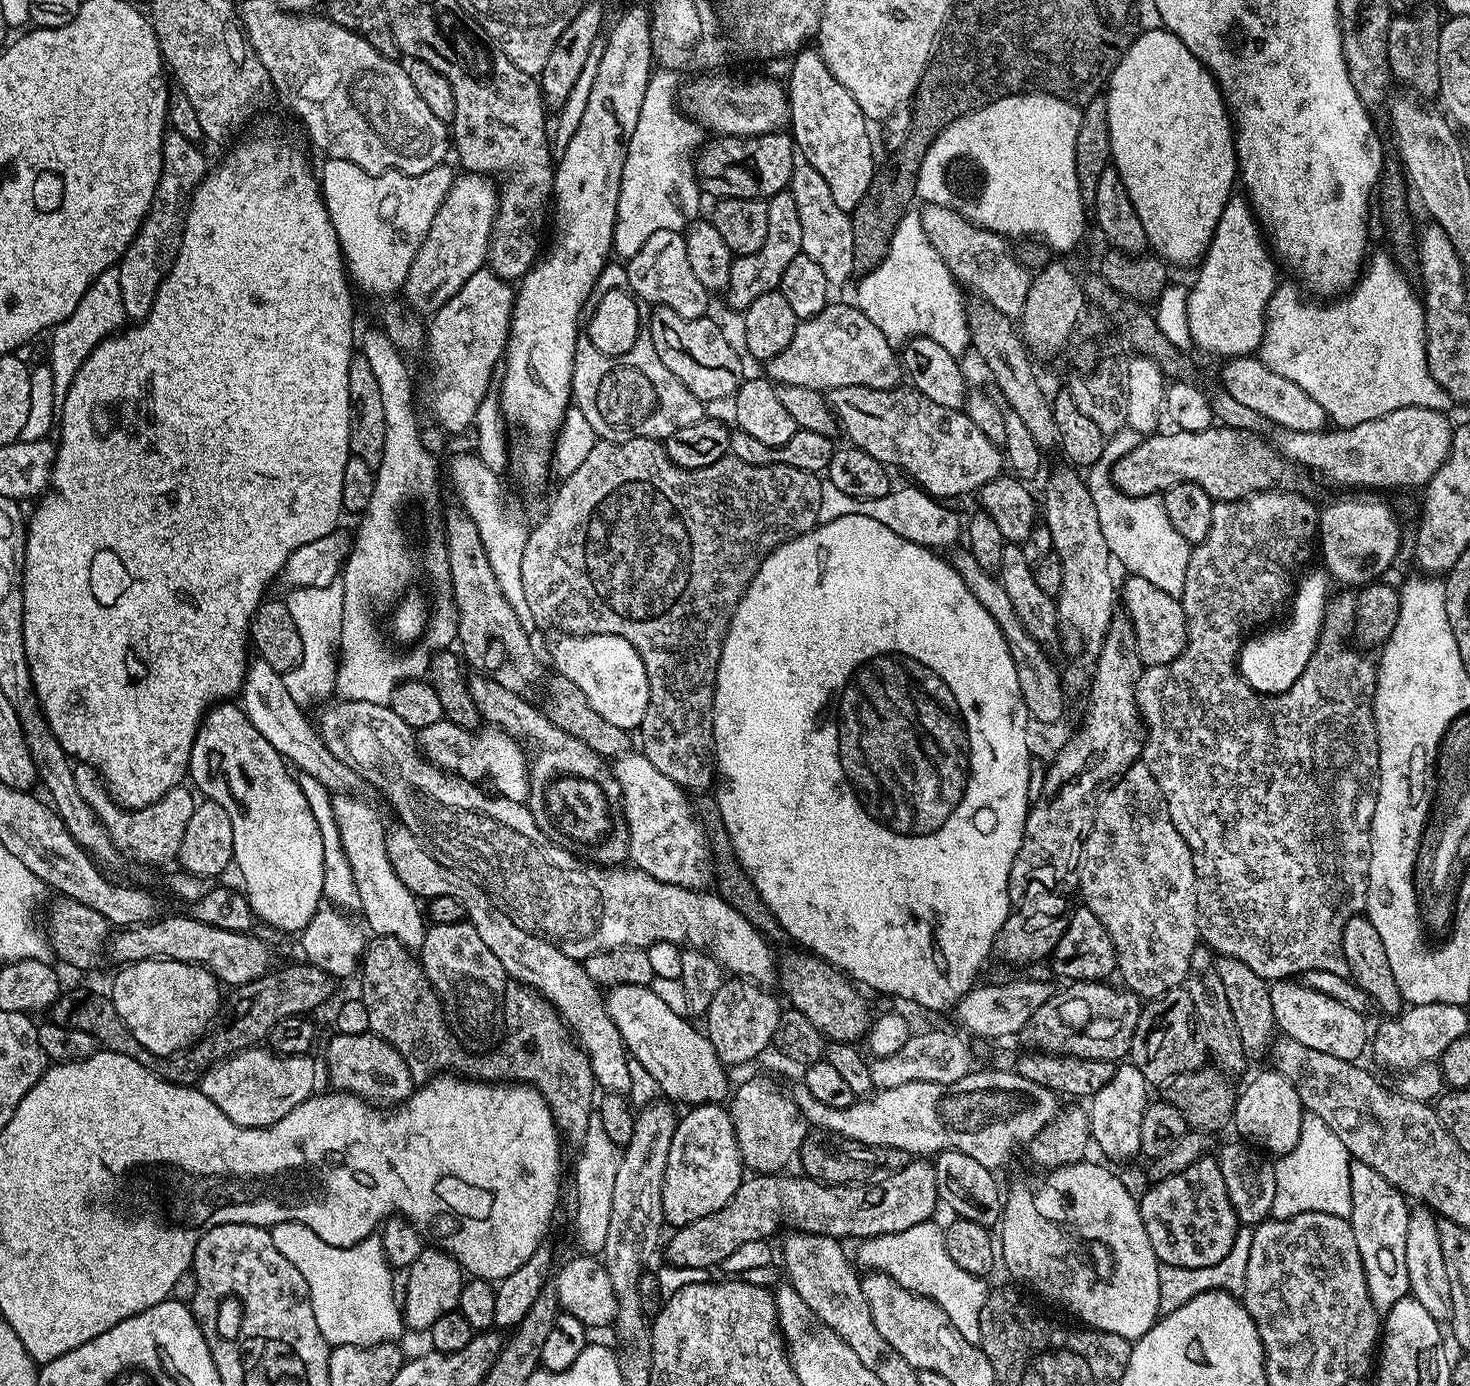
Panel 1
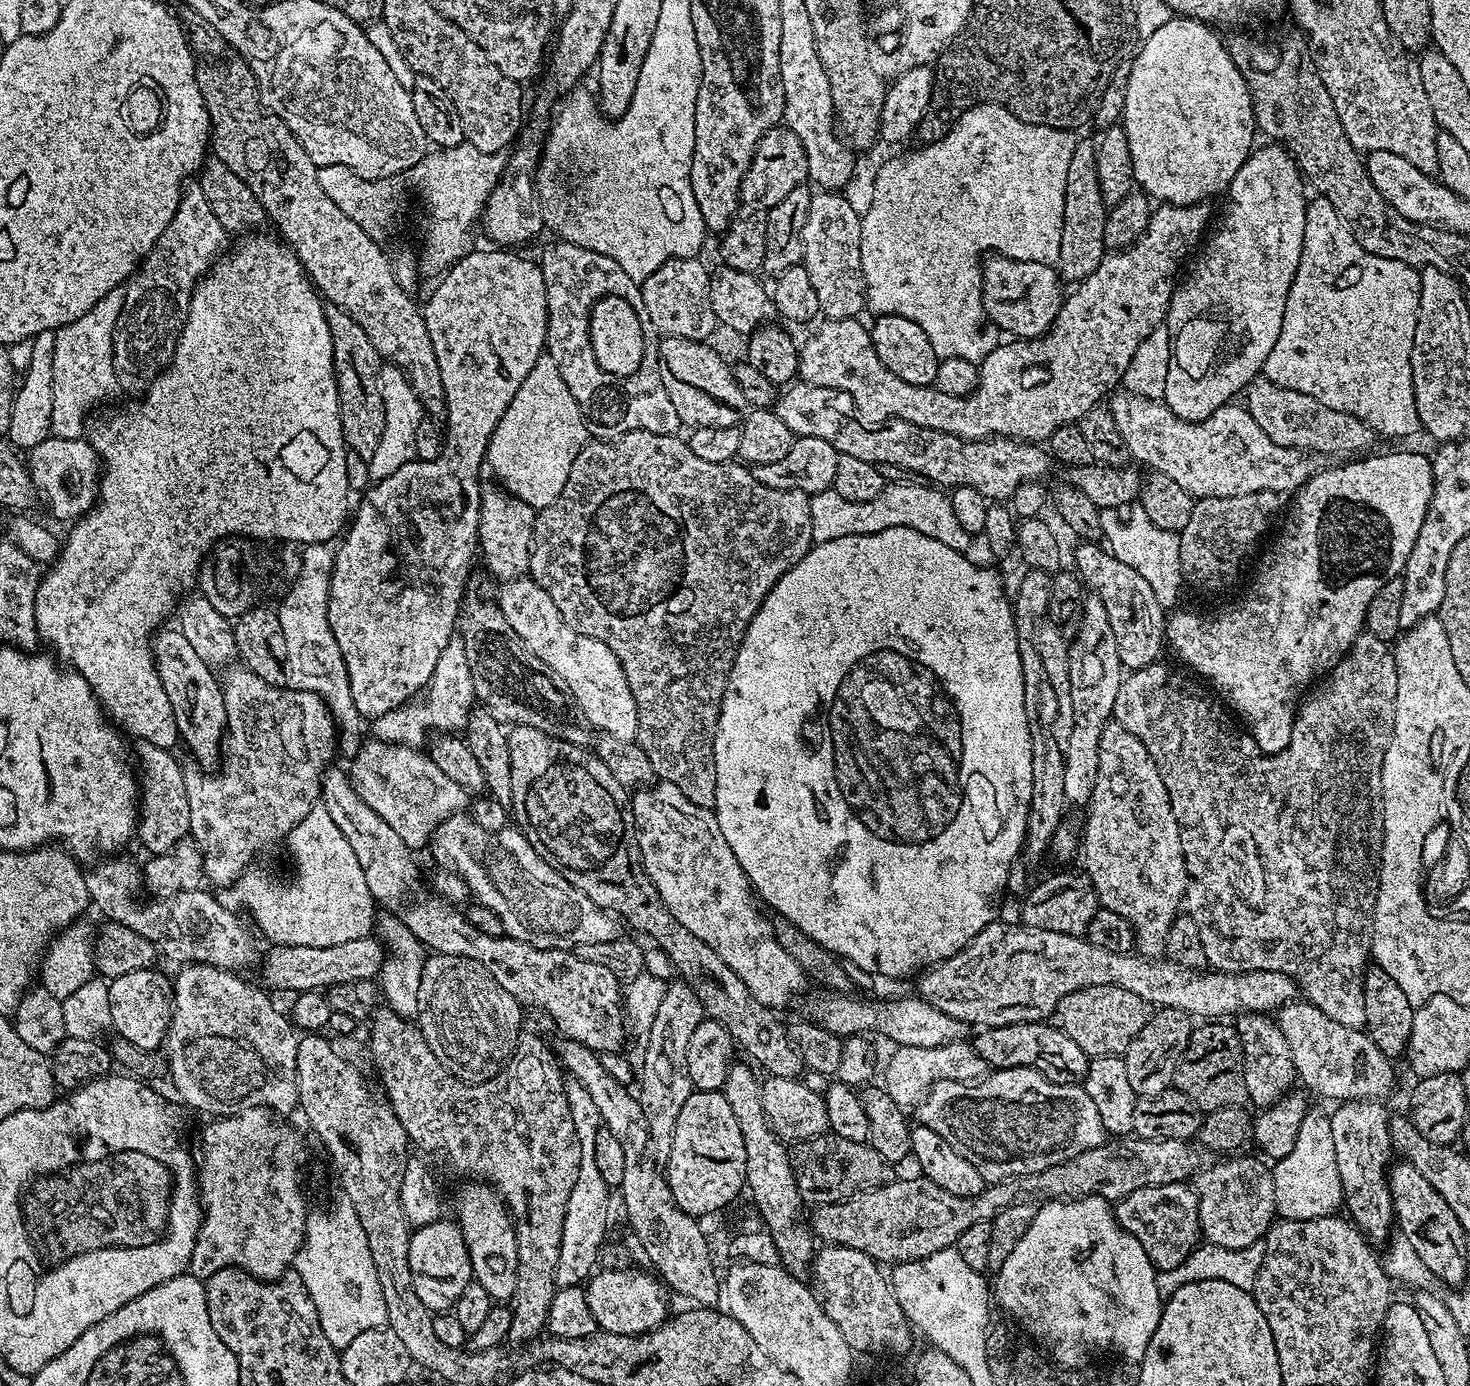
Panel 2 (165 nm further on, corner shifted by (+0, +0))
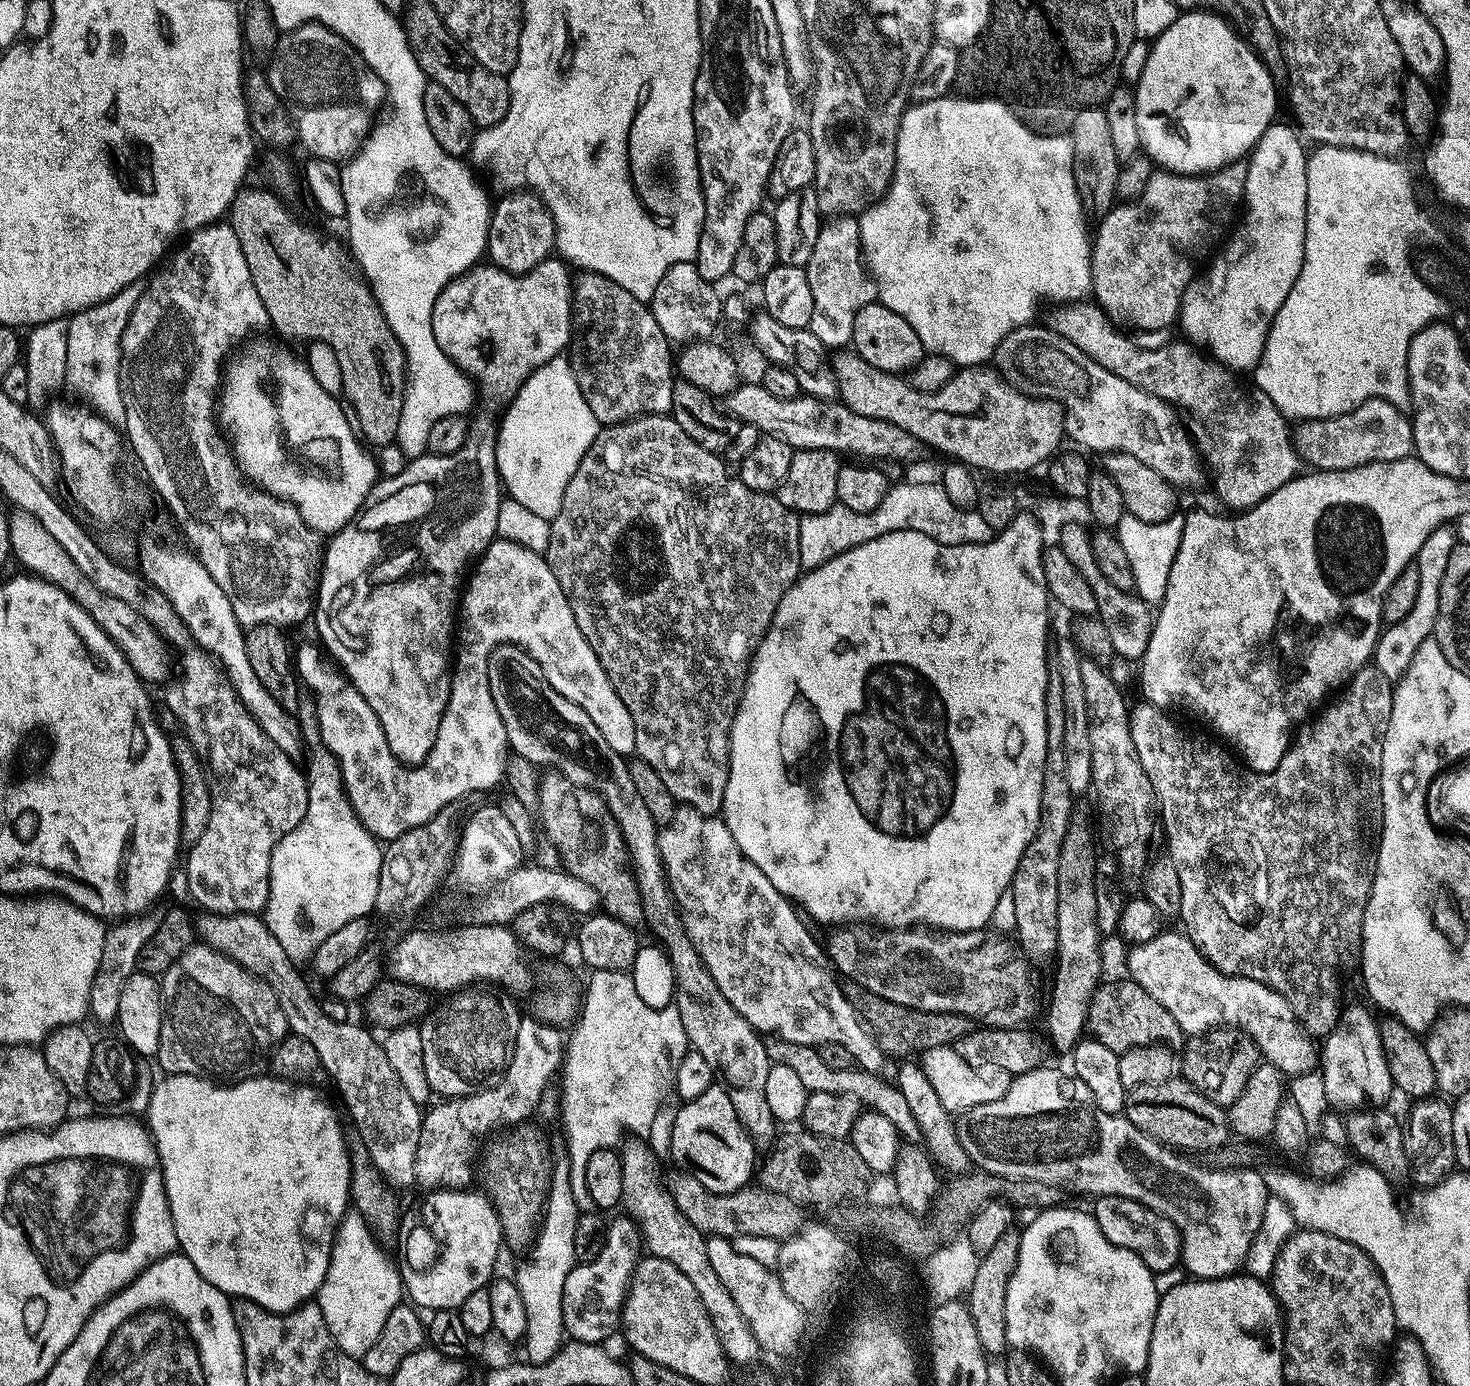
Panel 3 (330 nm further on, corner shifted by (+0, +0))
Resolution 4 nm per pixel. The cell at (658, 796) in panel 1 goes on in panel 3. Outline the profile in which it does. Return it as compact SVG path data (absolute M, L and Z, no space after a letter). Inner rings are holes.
M687 806L677 807L672 821L659 829L656 842L671 899L684 915L683 931L698 950L726 1002L746 1018L748 1025L766 1034L772 1032L768 1034L791 1044L819 1046L838 1042L838 1046L850 1050L853 1061L864 1071L879 1073L886 1063L885 1054L842 994L840 980L808 953L812 938L800 921L801 913L773 886L770 878L742 854L723 819L703 816Z

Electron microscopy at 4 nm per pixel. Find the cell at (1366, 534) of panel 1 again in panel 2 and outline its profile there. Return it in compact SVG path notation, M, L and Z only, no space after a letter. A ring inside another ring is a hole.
M1384 452L1381 456L1372 455L1368 454L1363 458L1352 458L1347 462L1337 463L1340 464L1337 468L1325 467L1315 476L1311 476L1303 486L1296 489L1291 497L1291 500L1293 500L1292 505L1288 508L1288 517L1285 518L1284 525L1281 526L1280 533L1276 536L1276 541L1261 554L1260 561L1256 564L1256 573L1252 576L1252 585L1249 586L1248 593L1237 604L1232 604L1229 608L1222 609L1221 612L1212 612L1209 616L1203 616L1200 612L1180 612L1181 610L1176 610L1167 617L1167 647L1169 649L1173 648L1193 668L1191 671L1197 677L1203 678L1209 685L1216 684L1217 689L1215 688L1215 691L1227 701L1230 708L1230 703L1232 703L1233 710L1237 712L1235 715L1242 721L1245 729L1252 730L1255 724L1260 724L1263 720L1277 720L1284 727L1272 728L1269 732L1259 733L1259 743L1264 746L1269 744L1272 747L1269 749L1276 750L1290 742L1291 727L1296 723L1298 705L1302 700L1300 691L1311 680L1317 679L1316 681L1319 681L1321 677L1331 672L1332 665L1338 663L1341 656L1348 651L1348 647L1354 643L1356 637L1360 635L1364 628L1366 606L1370 606L1370 598L1374 598L1374 594L1378 594L1378 590L1382 590L1382 586L1386 586L1386 582L1390 582L1390 578L1403 573L1406 562L1410 558L1410 550L1414 550L1418 530L1422 530L1422 522L1426 518L1426 510L1430 506L1432 487L1434 486L1431 459L1427 455L1424 457L1420 452Z

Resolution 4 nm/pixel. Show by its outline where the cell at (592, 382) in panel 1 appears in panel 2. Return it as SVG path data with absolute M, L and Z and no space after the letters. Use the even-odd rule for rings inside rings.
M556 242L553 248L545 250L544 257L539 257L538 263L540 269L544 272L544 281L548 287L548 343L546 345L546 352L547 355L554 358L554 362L558 362L558 366L562 370L562 378L566 378L566 384L570 386L570 392L574 394L574 398L580 403L580 409L584 411L585 417L587 417L593 425L596 423L598 427L605 428L605 430L608 431L605 433L608 434L623 434L625 432L657 432L658 434L664 434L664 392L669 385L666 383L666 373L660 363L659 343L652 342L647 345L645 353L642 354L642 362L639 363L638 370L635 370L634 374L619 376L618 374L608 373L598 364L598 358L595 357L594 352L594 341L591 337L591 312L594 310L597 299L610 294L625 296L627 298L636 298L641 295L641 285L637 283L637 281L632 280L630 274L626 274L626 270L622 270L622 266L618 266L618 262L614 262L614 258L606 258L606 254L603 250L586 250L577 244L569 247L569 245L563 242Z

